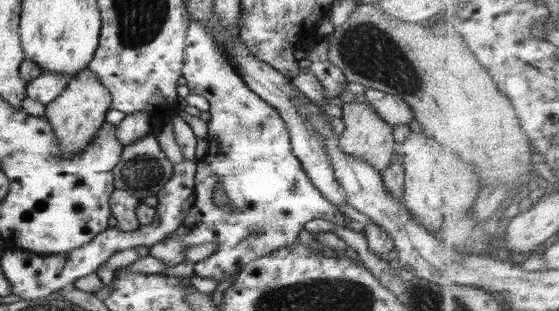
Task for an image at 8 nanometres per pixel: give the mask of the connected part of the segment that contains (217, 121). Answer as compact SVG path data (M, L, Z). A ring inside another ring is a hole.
M191 24L187 32L186 42L189 42L185 50L185 61L182 69L182 76L187 80L186 85L190 92L203 96L209 102L208 134L205 140L209 143L206 153L197 164L194 184L194 202L189 214L185 216L183 224L177 230L171 232L161 243L150 247L150 255L165 262L168 266L176 266L183 262L183 251L187 245L203 244L213 242L217 249L206 259L195 263L193 275L203 278L213 278L218 283L235 277L235 281L241 269L253 262L256 258L261 258L275 250L287 248L291 244L298 242L299 232L305 228L307 222L323 218L331 222L333 226L348 226L352 223L344 216L344 213L333 206L311 182L307 172L303 170L300 160L293 154L290 144L290 135L287 131L285 121L281 115L257 96L242 81L237 74L230 56L223 51L223 47L214 40L216 36L197 24ZM221 188L225 196L229 198L231 206L235 208L233 212L227 212L223 207L215 205L213 194Z

